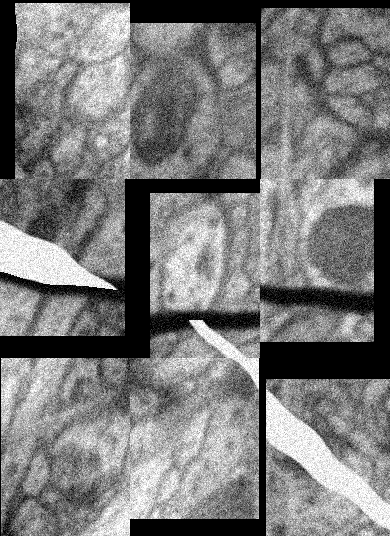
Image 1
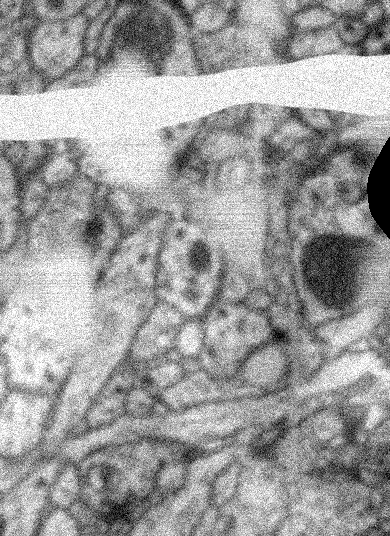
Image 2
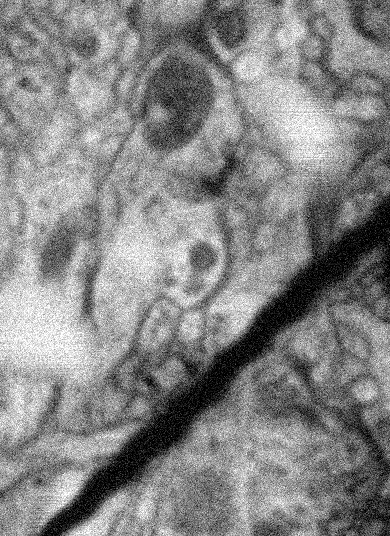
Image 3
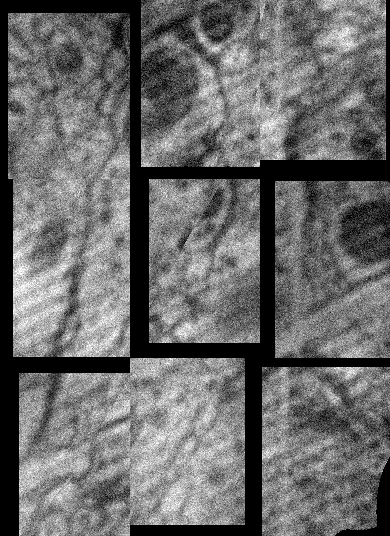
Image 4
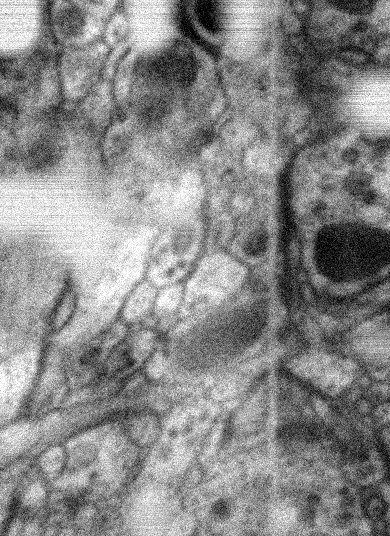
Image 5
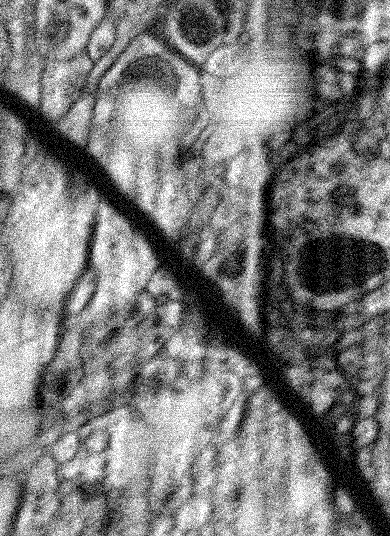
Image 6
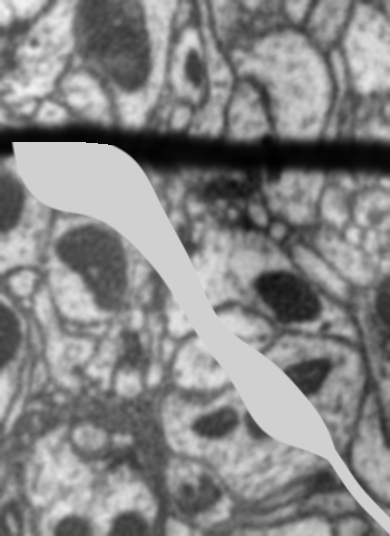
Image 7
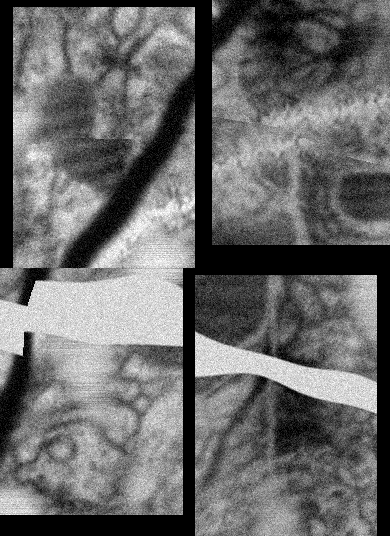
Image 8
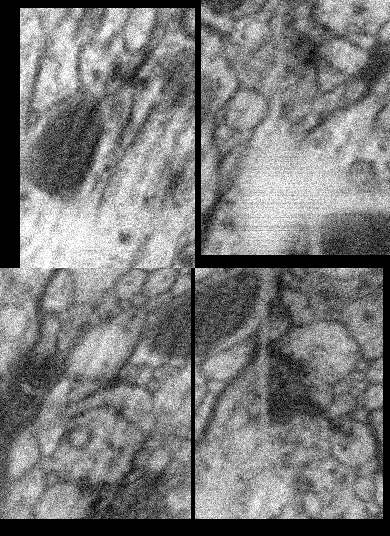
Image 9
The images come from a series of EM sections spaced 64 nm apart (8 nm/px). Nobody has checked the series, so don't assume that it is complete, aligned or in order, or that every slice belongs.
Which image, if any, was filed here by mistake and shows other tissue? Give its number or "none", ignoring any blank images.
7

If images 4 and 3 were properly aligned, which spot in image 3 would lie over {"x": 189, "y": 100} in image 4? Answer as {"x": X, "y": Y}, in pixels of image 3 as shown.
{"x": 204, "y": 108}

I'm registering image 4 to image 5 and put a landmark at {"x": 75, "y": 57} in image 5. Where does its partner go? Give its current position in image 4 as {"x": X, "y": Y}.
{"x": 72, "y": 91}

